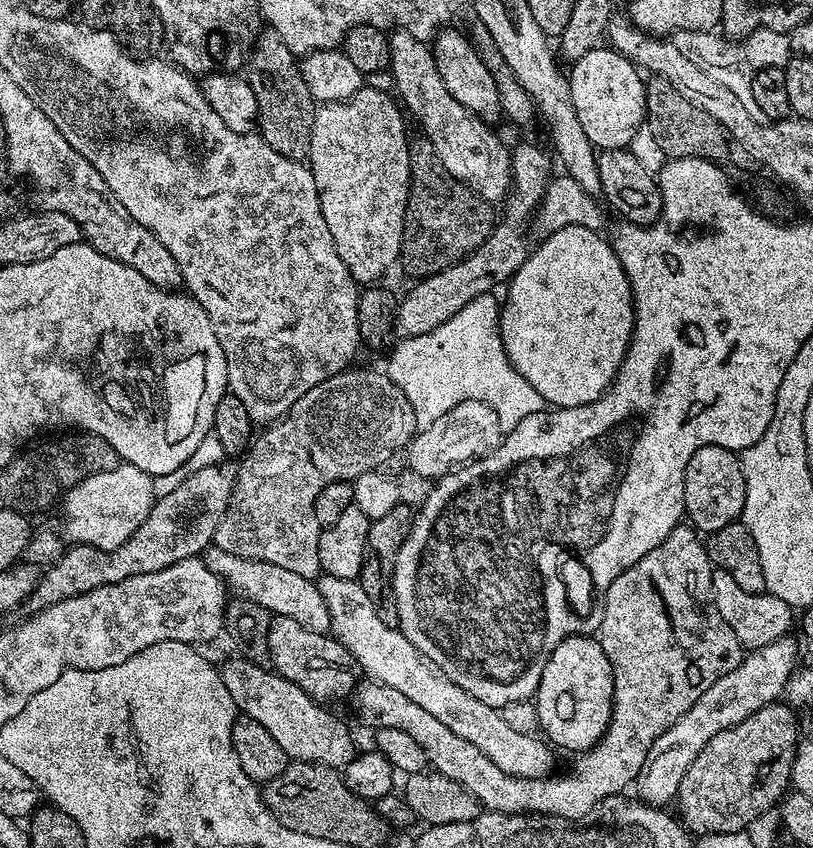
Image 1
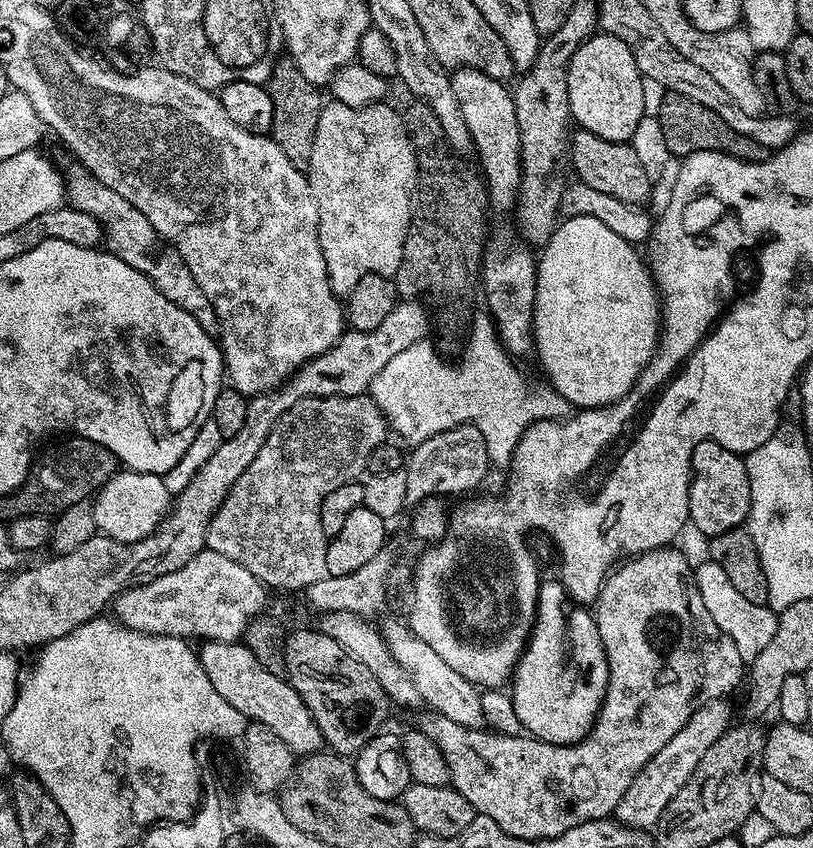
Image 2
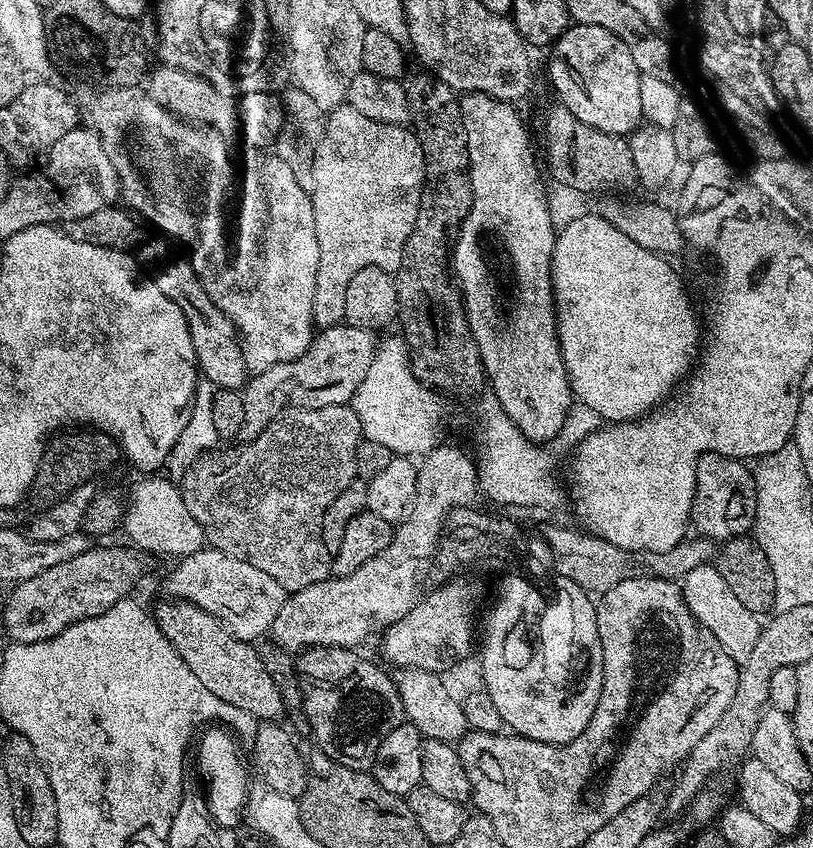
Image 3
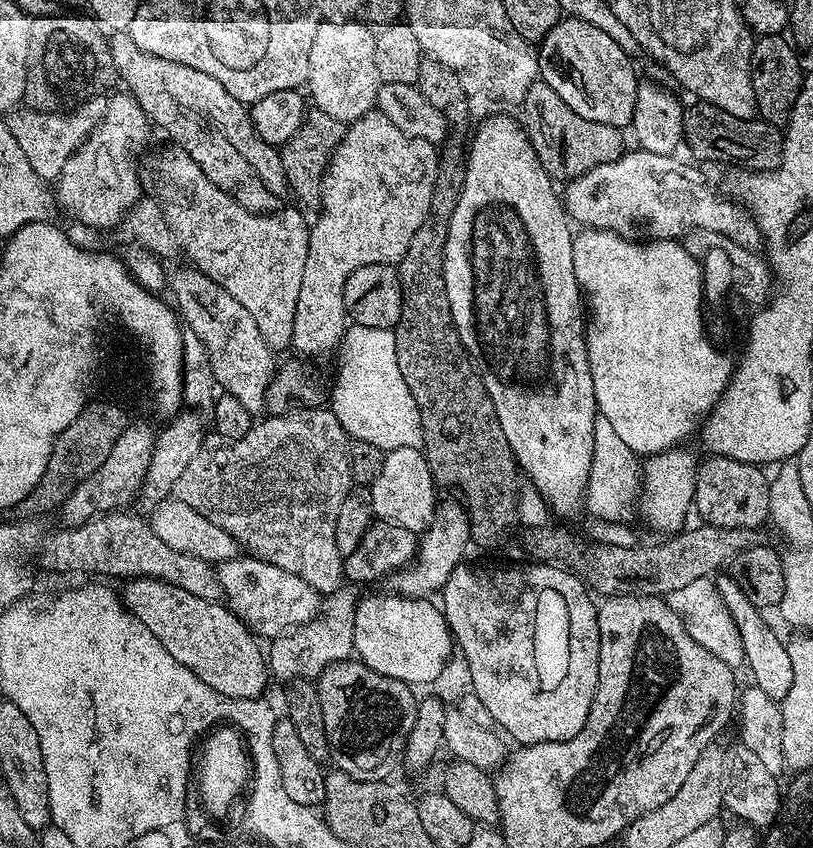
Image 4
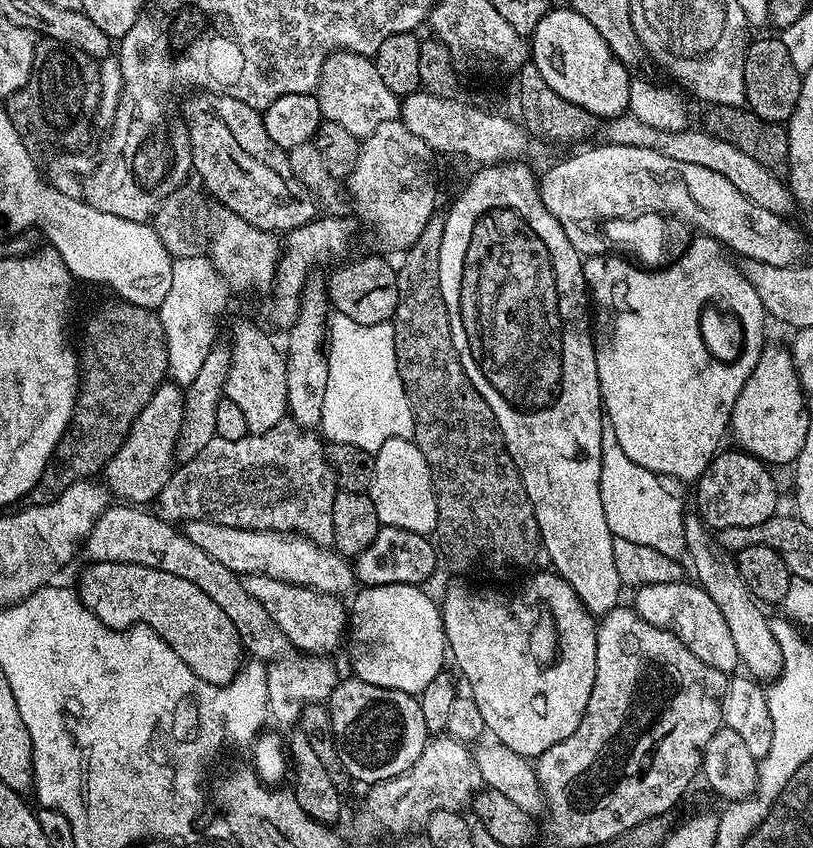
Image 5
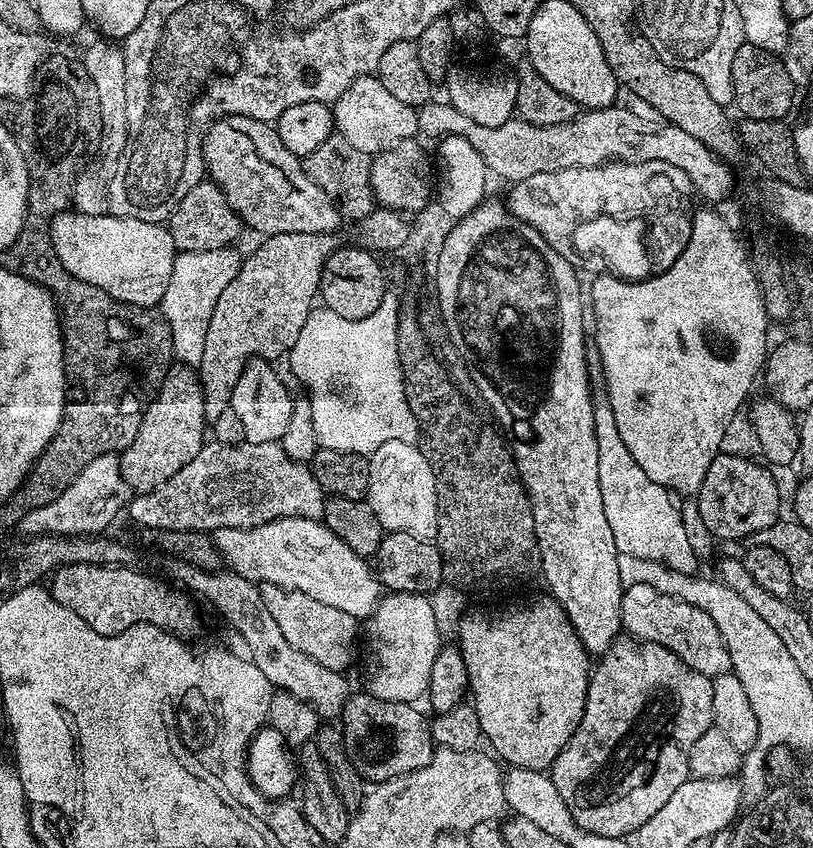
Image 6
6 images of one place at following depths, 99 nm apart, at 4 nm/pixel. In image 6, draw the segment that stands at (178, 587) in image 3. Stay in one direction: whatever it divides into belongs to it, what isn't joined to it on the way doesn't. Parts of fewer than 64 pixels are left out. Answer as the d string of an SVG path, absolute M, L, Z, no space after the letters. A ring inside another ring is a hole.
M273 584L259 585L262 602L266 602L266 610L274 617L274 622L282 626L282 634L286 634L286 642L294 646L294 650L302 650L314 662L326 666L335 672L344 672L352 660L352 651L358 640L358 620L350 614L342 614L334 606L325 606L318 598L310 598L310 594L288 592L282 586Z

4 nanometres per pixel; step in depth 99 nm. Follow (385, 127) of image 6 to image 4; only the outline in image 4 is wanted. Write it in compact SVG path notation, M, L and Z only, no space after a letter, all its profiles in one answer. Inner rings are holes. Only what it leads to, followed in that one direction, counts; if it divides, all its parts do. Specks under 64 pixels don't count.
M341 19L317 27L308 55L307 95L330 118L351 122L376 108L381 78L374 66L374 39L359 20Z

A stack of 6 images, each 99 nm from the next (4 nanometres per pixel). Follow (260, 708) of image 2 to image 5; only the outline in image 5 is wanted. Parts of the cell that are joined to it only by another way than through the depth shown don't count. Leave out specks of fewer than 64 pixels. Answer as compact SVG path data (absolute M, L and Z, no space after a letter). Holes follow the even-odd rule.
M92 562L89 568L80 576L78 595L80 601L102 622L107 628L131 628L133 624L144 624L152 628L166 643L202 678L211 684L229 684L236 678L242 667L242 645L238 630L234 630L234 622L226 618L226 610L214 602L194 582L186 582L186 578L178 578L178 574L166 574L161 568L138 566L137 564L119 564L118 562Z

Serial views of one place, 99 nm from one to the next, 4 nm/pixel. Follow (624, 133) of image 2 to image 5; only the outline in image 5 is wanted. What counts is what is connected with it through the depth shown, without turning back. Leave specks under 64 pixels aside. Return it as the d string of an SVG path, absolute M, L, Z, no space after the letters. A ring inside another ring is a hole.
M553 7L538 22L530 37L530 60L538 66L538 74L546 78L546 86L566 102L582 106L594 118L611 118L629 111L629 69L610 50L606 38L572 8Z

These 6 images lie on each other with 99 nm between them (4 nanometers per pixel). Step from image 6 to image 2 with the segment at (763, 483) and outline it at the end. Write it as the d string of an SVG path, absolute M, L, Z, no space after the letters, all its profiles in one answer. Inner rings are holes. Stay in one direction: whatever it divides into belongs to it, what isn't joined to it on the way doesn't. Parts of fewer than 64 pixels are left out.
M713 440L698 442L692 455L692 484L686 495L691 527L696 527L704 538L741 527L750 510L750 478L741 453L726 450L726 446L718 446Z

